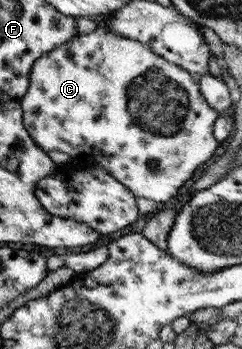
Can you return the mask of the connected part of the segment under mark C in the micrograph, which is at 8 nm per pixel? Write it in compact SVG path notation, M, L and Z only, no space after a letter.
M98 25L91 33L73 36L65 44L59 45L52 51L40 55L31 66L28 73L28 88L18 100L19 107L22 109L22 124L27 130L33 143L47 153L48 151L62 151L75 162L83 162L96 165L111 174L115 181L119 181L129 189L134 196L145 197L156 203L164 202L177 193L177 189L193 177L195 169L201 167L207 159L213 157L217 149L218 141L213 137L212 127L218 118L218 113L206 104L201 92L199 91L197 76L181 69L178 65L168 63L165 59L158 57L144 44L133 39L125 39L120 35L111 33L104 27Z

